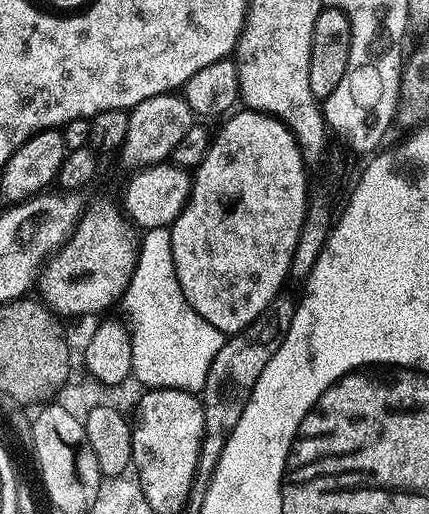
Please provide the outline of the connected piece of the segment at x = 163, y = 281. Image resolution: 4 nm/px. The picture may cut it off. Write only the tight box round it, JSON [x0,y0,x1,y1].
[122,227,225,392]

